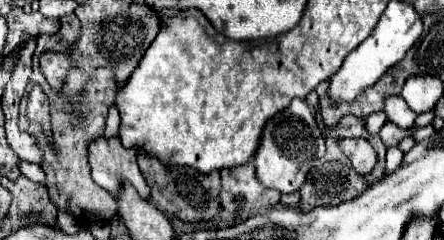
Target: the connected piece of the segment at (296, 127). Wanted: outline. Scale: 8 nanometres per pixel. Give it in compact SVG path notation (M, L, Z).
M294 98L292 104L276 114L264 128L262 144L254 156L256 176L266 188L280 190L284 194L298 192L306 180L306 174L316 158L322 158L326 152L320 128L316 124L314 112L302 98Z

